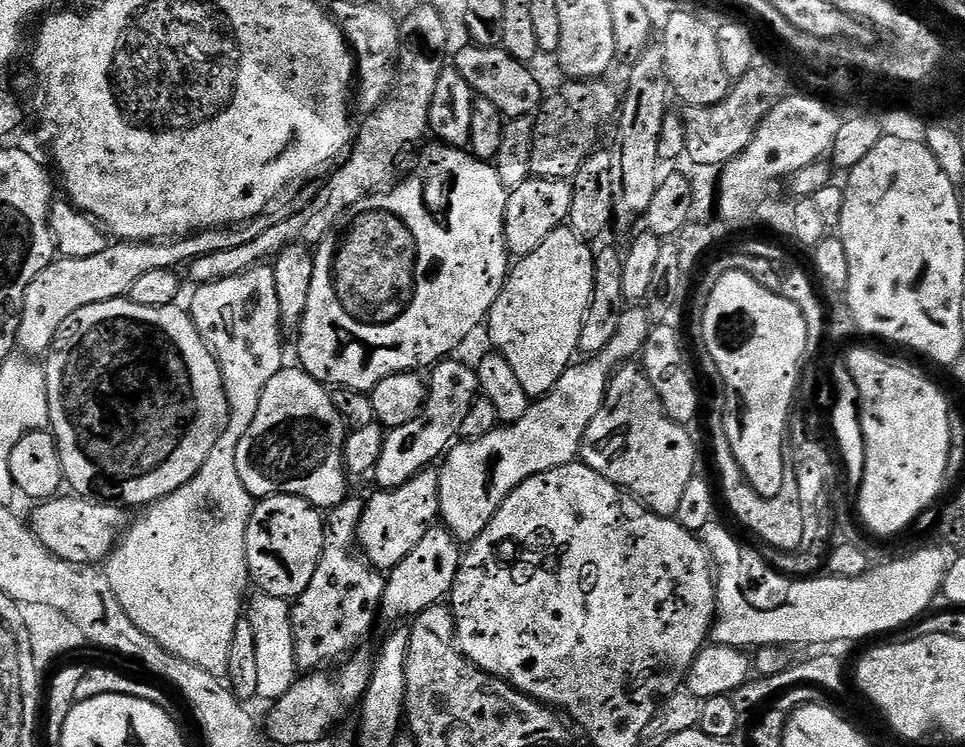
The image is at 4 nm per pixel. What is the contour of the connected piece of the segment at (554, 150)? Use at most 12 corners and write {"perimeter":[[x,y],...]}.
{"perimeter":[[569,79],[534,116],[530,170],[571,181],[622,103]]}

